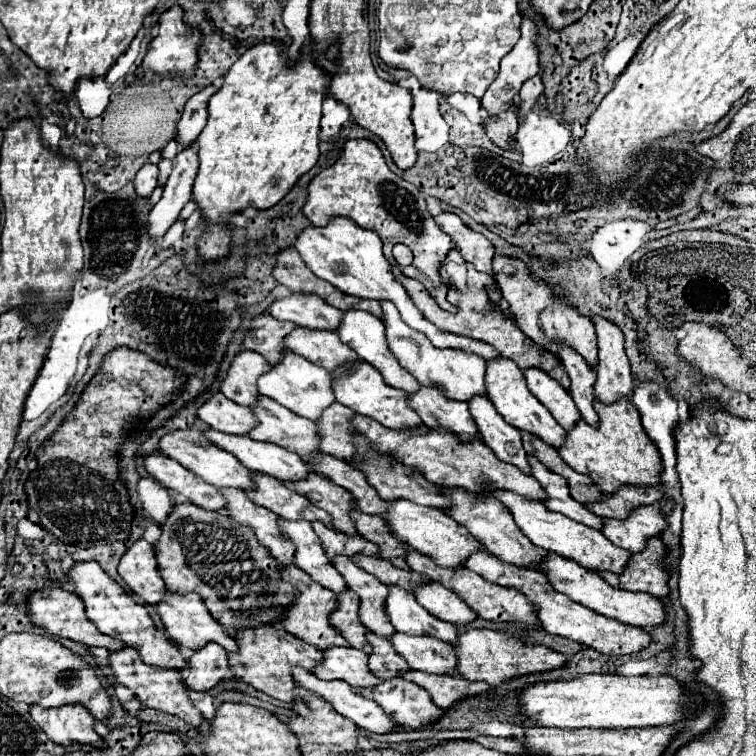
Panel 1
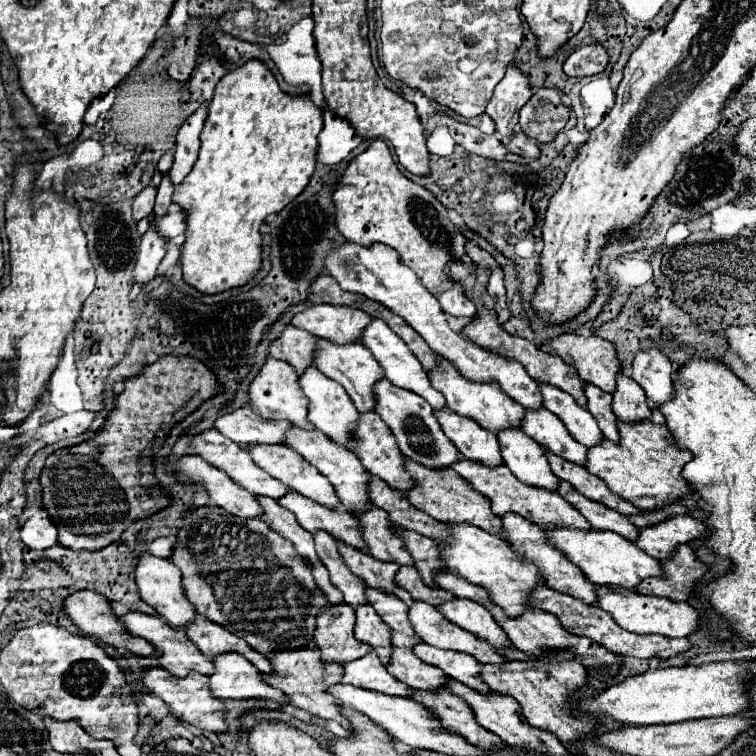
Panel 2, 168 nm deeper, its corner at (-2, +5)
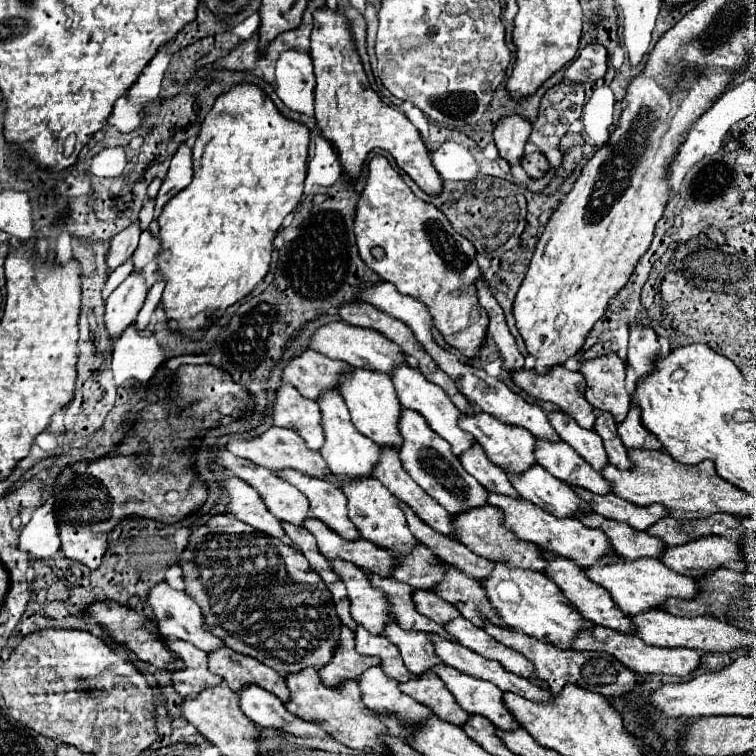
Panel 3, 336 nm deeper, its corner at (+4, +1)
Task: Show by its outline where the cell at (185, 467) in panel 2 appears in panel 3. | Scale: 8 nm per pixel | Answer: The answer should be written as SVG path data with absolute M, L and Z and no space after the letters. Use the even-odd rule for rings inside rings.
M227 477L227 481L223 483L223 491L231 497L229 505L231 515L235 515L239 521L255 527L265 535L277 537L285 545L295 547L295 543L285 535L281 521L267 511L261 495L251 485L247 485L237 477Z

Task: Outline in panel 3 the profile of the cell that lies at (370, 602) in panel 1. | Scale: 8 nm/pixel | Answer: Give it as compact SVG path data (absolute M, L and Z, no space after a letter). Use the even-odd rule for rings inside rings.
M391 623L387 625L385 635L393 645L397 645L405 667L415 675L425 675L435 665L443 663L437 657L433 641L427 633L405 633L397 623Z

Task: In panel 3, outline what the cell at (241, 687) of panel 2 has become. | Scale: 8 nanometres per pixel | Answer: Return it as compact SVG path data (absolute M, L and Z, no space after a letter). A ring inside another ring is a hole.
M257 685L241 689L239 695L241 711L259 727L279 729L297 737L327 737L327 733L321 727L309 721L299 721L299 717L291 715L273 693L267 693Z

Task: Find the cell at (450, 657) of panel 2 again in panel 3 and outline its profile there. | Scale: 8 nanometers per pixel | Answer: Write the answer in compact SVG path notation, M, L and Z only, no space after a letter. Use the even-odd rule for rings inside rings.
M439 665L435 673L441 677L441 681L445 681L455 701L467 713L481 715L503 731L515 731L521 727L519 721L511 715L511 711L503 705L503 693L489 681L467 677L465 673L459 673L449 665Z

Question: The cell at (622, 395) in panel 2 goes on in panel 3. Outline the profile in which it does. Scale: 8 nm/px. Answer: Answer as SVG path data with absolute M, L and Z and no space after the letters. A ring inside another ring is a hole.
M631 405L631 411L627 413L627 419L623 423L619 423L617 431L619 431L619 437L621 437L621 441L627 449L663 451L661 441L639 423L639 407Z

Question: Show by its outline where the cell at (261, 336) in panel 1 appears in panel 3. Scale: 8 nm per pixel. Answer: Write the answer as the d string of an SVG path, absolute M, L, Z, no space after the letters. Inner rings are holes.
M307 349L287 365L283 381L293 385L303 397L319 399L325 391L337 389L345 373L351 373L351 365Z

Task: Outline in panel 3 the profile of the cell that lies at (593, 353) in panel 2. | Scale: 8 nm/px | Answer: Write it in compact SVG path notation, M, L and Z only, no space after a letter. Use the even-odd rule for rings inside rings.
M613 353L609 357L583 361L581 373L587 379L587 401L595 409L611 413L615 421L621 423L631 405L631 397L625 391L625 363Z

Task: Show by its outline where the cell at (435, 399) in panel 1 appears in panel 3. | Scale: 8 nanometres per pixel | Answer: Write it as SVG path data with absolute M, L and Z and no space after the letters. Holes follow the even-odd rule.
M481 445L471 447L467 453L463 453L461 465L465 467L465 471L469 475L473 475L487 491L491 493L499 493L499 495L509 495L509 497L519 497L519 493L513 489L511 481L507 479L507 475L503 473L503 469L495 467L487 455L483 453Z

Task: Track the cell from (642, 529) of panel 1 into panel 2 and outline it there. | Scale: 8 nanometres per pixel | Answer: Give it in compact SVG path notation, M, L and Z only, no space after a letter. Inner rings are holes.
M673 515L661 523L639 529L635 545L655 559L667 559L675 551L675 545L699 539L701 529L705 527L699 519L689 515Z

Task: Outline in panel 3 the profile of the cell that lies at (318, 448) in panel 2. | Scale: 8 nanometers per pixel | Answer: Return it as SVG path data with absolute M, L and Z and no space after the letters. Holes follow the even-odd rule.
M363 477L363 481L349 481L347 485L339 485L339 487L347 495L349 517L355 523L355 527L359 529L363 539L371 541L373 545L377 545L381 549L389 549L393 553L399 553L399 555L409 555L413 551L413 547L419 541L409 531L407 521L405 521L405 513L401 511L399 501L385 489L383 483L379 483L373 477Z

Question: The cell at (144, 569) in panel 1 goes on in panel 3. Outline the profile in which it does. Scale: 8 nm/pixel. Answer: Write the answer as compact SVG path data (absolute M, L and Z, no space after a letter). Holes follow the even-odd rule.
M159 583L159 585L155 585L151 589L147 603L153 609L157 627L159 627L159 631L161 631L163 637L177 637L181 641L193 643L195 647L199 647L205 653L213 653L213 651L225 647L225 643L219 637L215 637L213 633L207 633L203 611L199 609L199 605L185 591L173 591L167 583Z

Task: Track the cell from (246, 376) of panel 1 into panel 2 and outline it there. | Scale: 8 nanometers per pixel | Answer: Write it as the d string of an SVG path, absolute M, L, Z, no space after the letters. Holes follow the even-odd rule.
M273 357L265 359L265 363L261 365L261 371L249 383L247 399L249 399L251 407L255 407L259 411L259 415L265 417L265 419L287 419L287 421L291 421L293 425L299 425L299 427L311 425L307 421L305 395L301 393L301 389L297 385L297 373L289 363L285 363L281 359L273 359Z

